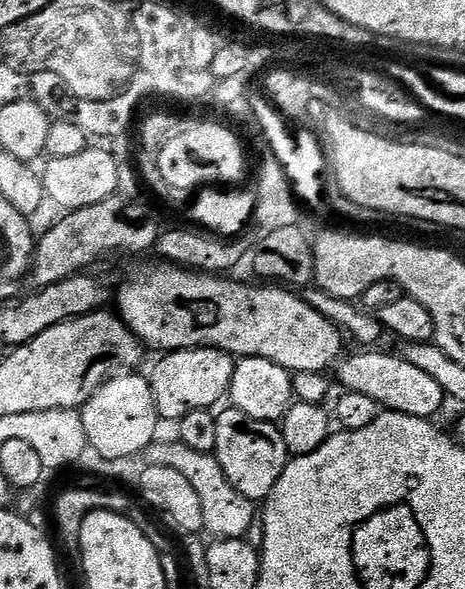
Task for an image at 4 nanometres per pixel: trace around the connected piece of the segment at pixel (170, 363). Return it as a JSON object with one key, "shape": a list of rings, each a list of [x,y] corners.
{"shape":[[[197,346],[191,350],[172,350],[159,358],[162,359],[148,373],[159,419],[167,418],[170,424],[177,424],[193,410],[214,410],[217,402],[229,395],[236,361],[233,354],[211,346]]]}

